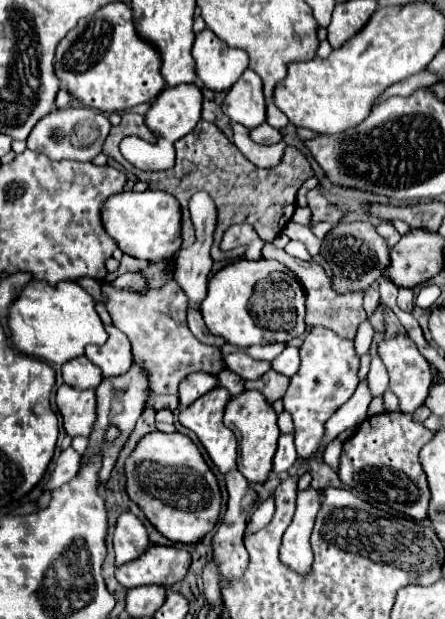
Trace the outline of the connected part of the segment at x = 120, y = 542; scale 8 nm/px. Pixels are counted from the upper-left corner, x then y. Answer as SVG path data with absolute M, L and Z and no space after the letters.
M120 514L114 526L114 552L116 566L122 566L134 558L138 558L148 548L148 534L144 524L132 514Z

